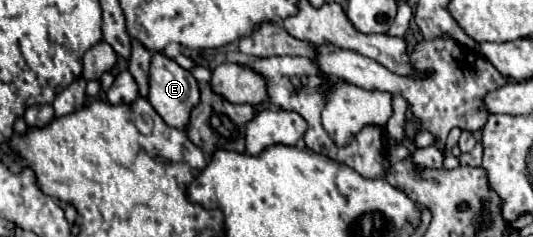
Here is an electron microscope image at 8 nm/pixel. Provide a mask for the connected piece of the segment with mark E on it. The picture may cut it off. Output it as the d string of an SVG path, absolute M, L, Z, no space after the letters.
M163 52L151 54L151 68L149 68L149 104L155 108L155 112L165 120L167 126L173 128L185 128L191 108L199 102L199 84L193 78L193 74L185 68L181 68L173 58L165 56Z

